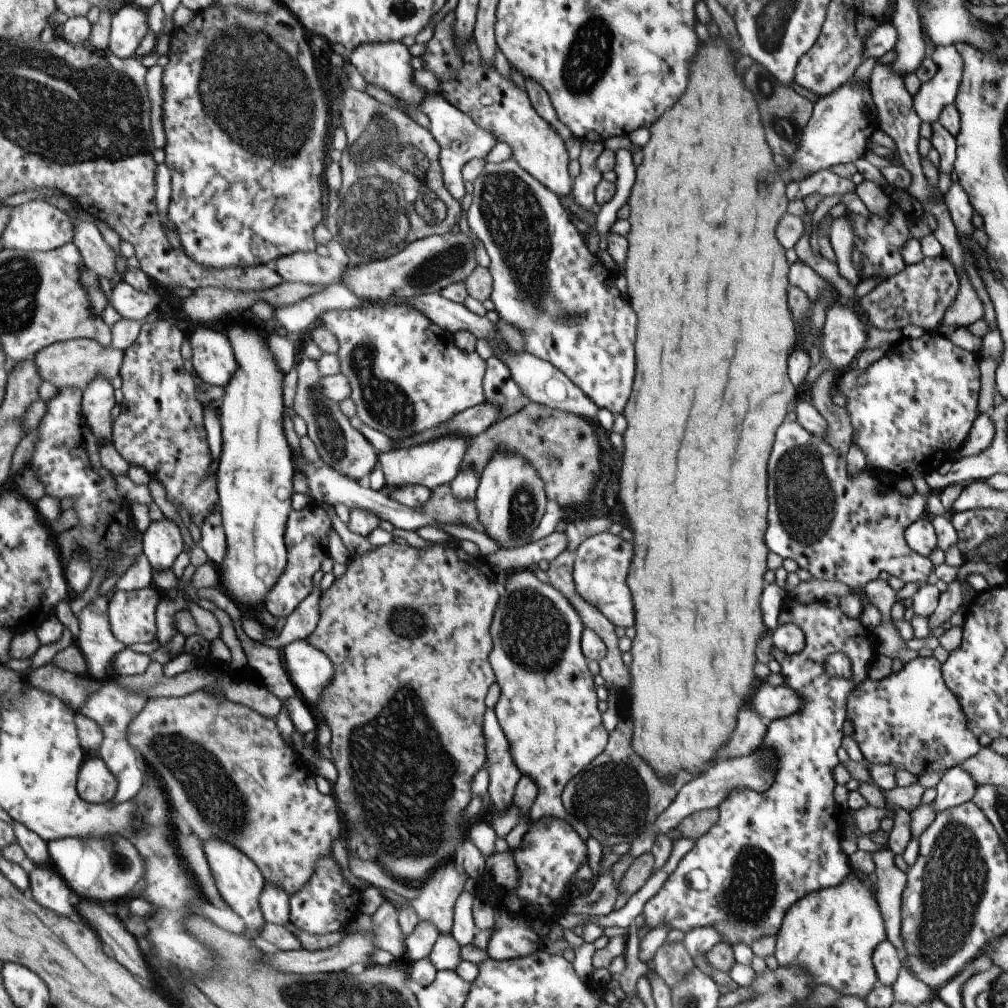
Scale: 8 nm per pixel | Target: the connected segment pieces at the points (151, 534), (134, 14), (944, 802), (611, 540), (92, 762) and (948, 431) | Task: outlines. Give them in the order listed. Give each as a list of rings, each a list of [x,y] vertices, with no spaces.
[[[163,517],[161,520],[150,521],[147,529],[141,533],[142,553],[149,561],[152,570],[165,570],[170,568],[175,557],[182,551],[183,542],[181,534],[174,521]]]
[[[127,2],[110,16],[106,48],[113,56],[120,59],[135,56],[135,48],[149,30],[147,27],[148,10]]]
[[[959,765],[948,768],[934,786],[936,795],[931,804],[936,814],[971,801],[976,785],[974,778],[964,768]]]
[[[603,531],[582,538],[576,547],[575,564],[572,565],[572,583],[575,592],[591,606],[594,606],[613,624],[614,627],[633,626],[633,604],[625,584],[627,568],[631,564],[633,548],[629,542],[623,542],[619,536]]]
[[[87,758],[76,776],[78,797],[86,803],[109,803],[114,797],[117,781],[100,758]]]
[[[925,330],[919,338],[912,339],[902,337],[898,340],[897,345],[885,352],[884,355],[873,362],[865,372],[861,374],[856,370],[850,370],[849,372],[839,376],[835,381],[835,390],[841,391],[844,394],[846,402],[844,407],[850,416],[850,423],[852,426],[851,441],[855,441],[856,445],[863,452],[866,458],[867,468],[871,469],[875,474],[879,474],[879,477],[896,478],[907,477],[909,478],[911,470],[916,468],[924,474],[929,474],[931,471],[936,471],[943,462],[950,461],[952,455],[959,450],[962,442],[967,438],[967,433],[971,428],[972,422],[979,415],[977,408],[978,392],[980,389],[980,372],[978,367],[977,353],[968,352],[956,345],[953,345],[951,341],[942,332],[938,330]]]

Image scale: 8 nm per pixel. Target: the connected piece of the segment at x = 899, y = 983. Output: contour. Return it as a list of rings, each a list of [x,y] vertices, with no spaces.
[[[899,948],[896,953],[900,965],[895,982],[892,984],[894,1000],[900,1003],[911,1003],[914,1007],[920,1002],[929,1002],[933,998],[934,991],[915,978],[915,975],[905,966],[904,948]]]

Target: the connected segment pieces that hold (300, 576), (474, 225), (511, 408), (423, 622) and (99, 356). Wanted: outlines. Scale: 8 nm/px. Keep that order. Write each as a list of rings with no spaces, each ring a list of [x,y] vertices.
[[[312,504],[298,511],[290,509],[283,535],[286,548],[286,565],[262,600],[262,605],[271,616],[276,619],[286,618],[311,592],[311,588],[314,586],[312,576],[320,568],[321,561],[328,556],[327,531],[329,529],[331,528],[328,516]]]
[[[511,157],[509,159],[493,164],[483,165],[482,172],[472,182],[472,202],[466,211],[465,218],[468,222],[469,232],[473,234],[486,250],[489,257],[487,270],[492,278],[489,300],[492,302],[492,310],[498,316],[497,322],[515,327],[523,335],[523,351],[536,356],[554,366],[562,372],[587,398],[598,406],[599,409],[608,410],[611,414],[621,414],[623,406],[631,392],[633,382],[633,338],[635,338],[635,314],[625,302],[624,296],[617,291],[613,280],[615,273],[605,268],[596,254],[587,249],[586,242],[581,238],[572,223],[573,216],[566,212],[558,202],[557,195],[544,187],[538,180],[527,174]]]
[[[489,357],[484,367],[484,402],[495,403],[500,408],[500,419],[521,409],[521,391],[511,380],[507,367],[495,357]]]
[[[390,541],[363,554],[351,555],[343,575],[336,578],[329,588],[318,596],[317,624],[313,632],[304,638],[305,643],[320,650],[332,664],[330,681],[317,693],[316,708],[330,730],[327,748],[331,752],[332,764],[337,772],[331,795],[336,802],[341,821],[347,829],[359,832],[362,842],[365,842],[370,850],[371,861],[379,863],[383,870],[387,871],[387,876],[394,876],[397,880],[417,888],[431,871],[447,861],[453,861],[455,848],[467,835],[466,826],[470,821],[462,824],[460,816],[472,798],[472,776],[483,766],[486,759],[481,725],[485,709],[484,696],[489,686],[495,682],[494,672],[488,661],[488,652],[492,647],[489,627],[499,596],[489,567],[485,564],[483,567],[485,570],[479,570],[479,558],[478,562],[475,557],[467,558],[467,562],[459,561],[459,547],[453,542],[431,543],[424,548],[414,548]]]
[[[71,339],[39,349],[32,356],[32,360],[42,380],[50,382],[57,389],[72,387],[82,392],[94,378],[103,377],[110,381],[113,376],[119,375],[123,353],[124,351],[115,348],[111,344],[104,347],[93,339]]]

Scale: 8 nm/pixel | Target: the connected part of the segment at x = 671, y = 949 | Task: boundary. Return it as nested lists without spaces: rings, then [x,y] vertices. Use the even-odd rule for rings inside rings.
[[[665,941],[651,958],[654,971],[666,982],[669,990],[694,966],[681,941]]]

